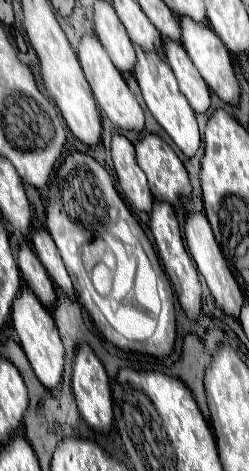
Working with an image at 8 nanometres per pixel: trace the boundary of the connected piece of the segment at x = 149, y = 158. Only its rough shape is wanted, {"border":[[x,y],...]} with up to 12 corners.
{"border":[[167,142],[135,144],[155,200],[191,198],[187,170]]}

